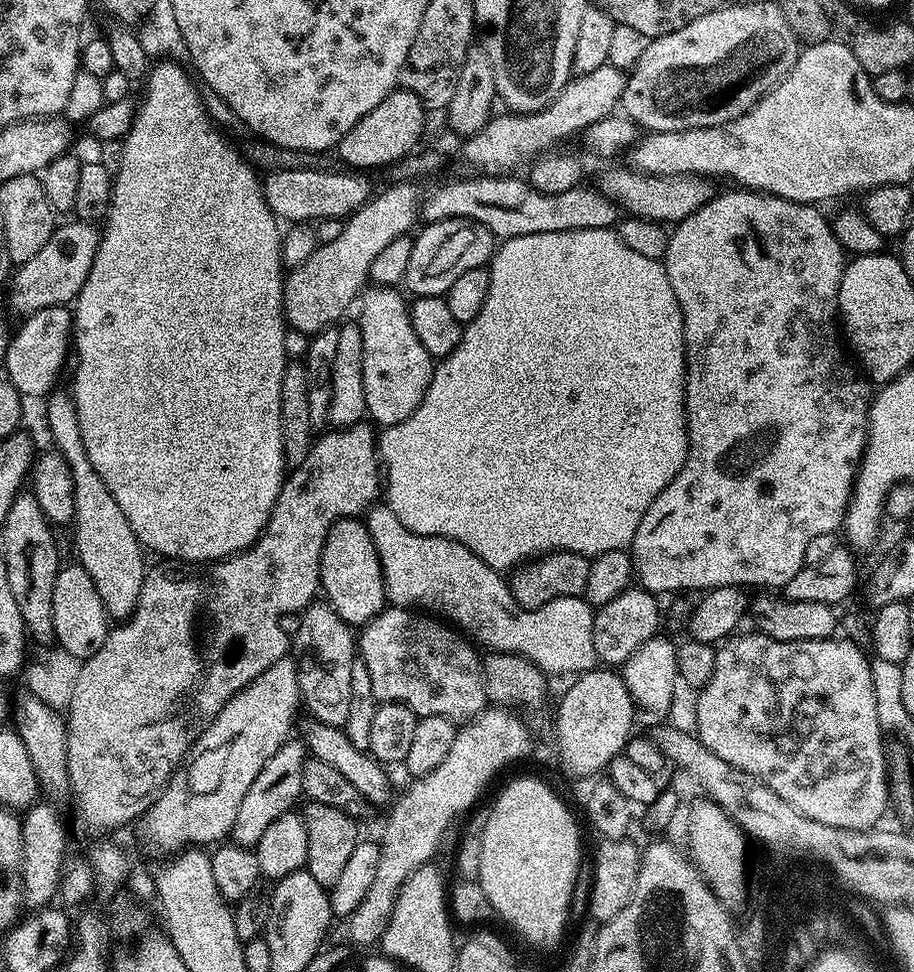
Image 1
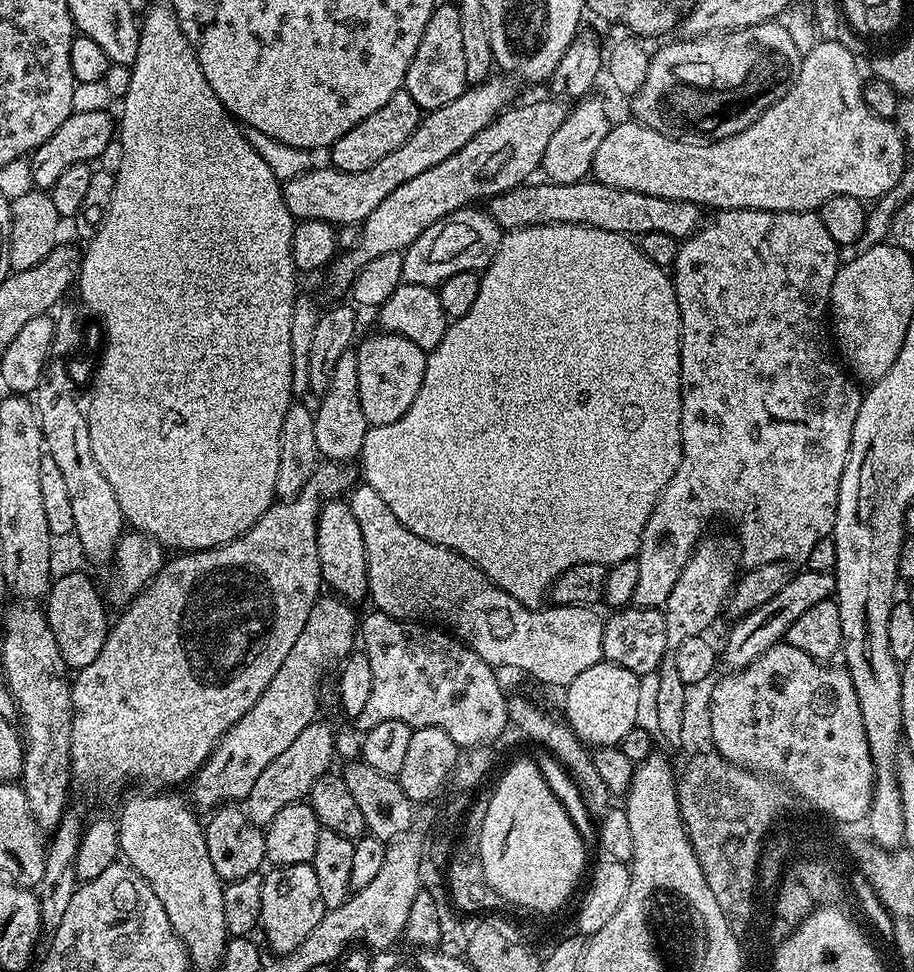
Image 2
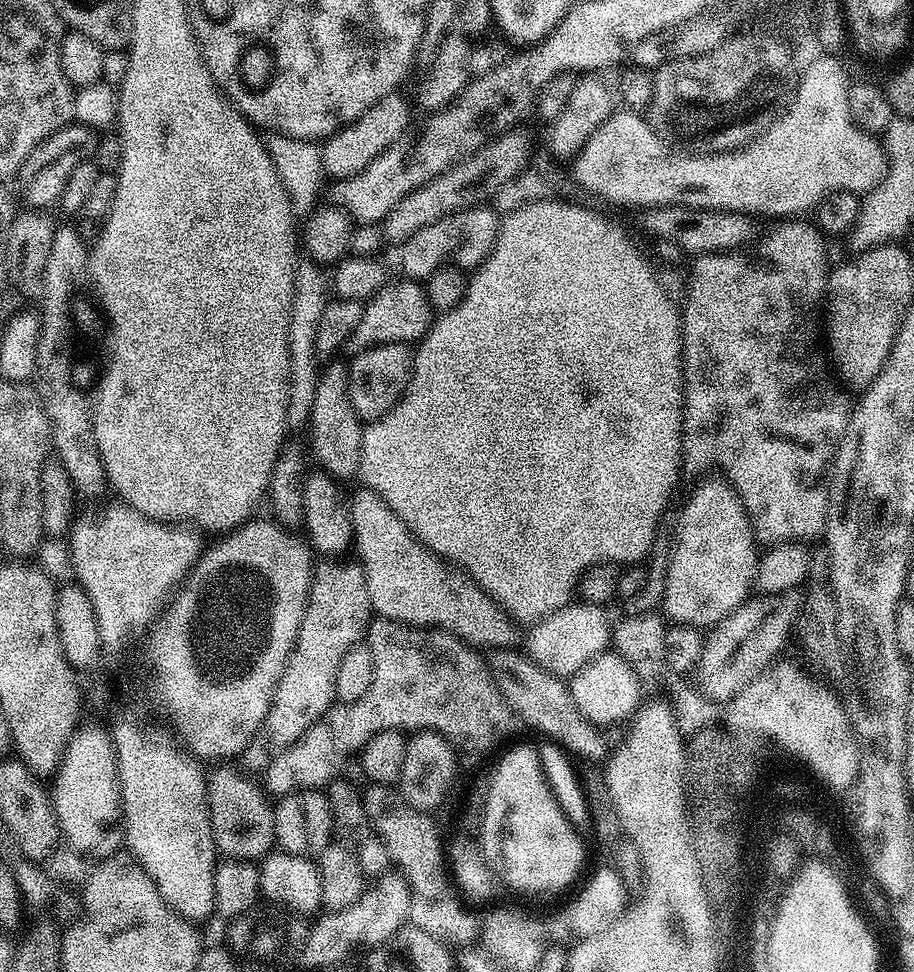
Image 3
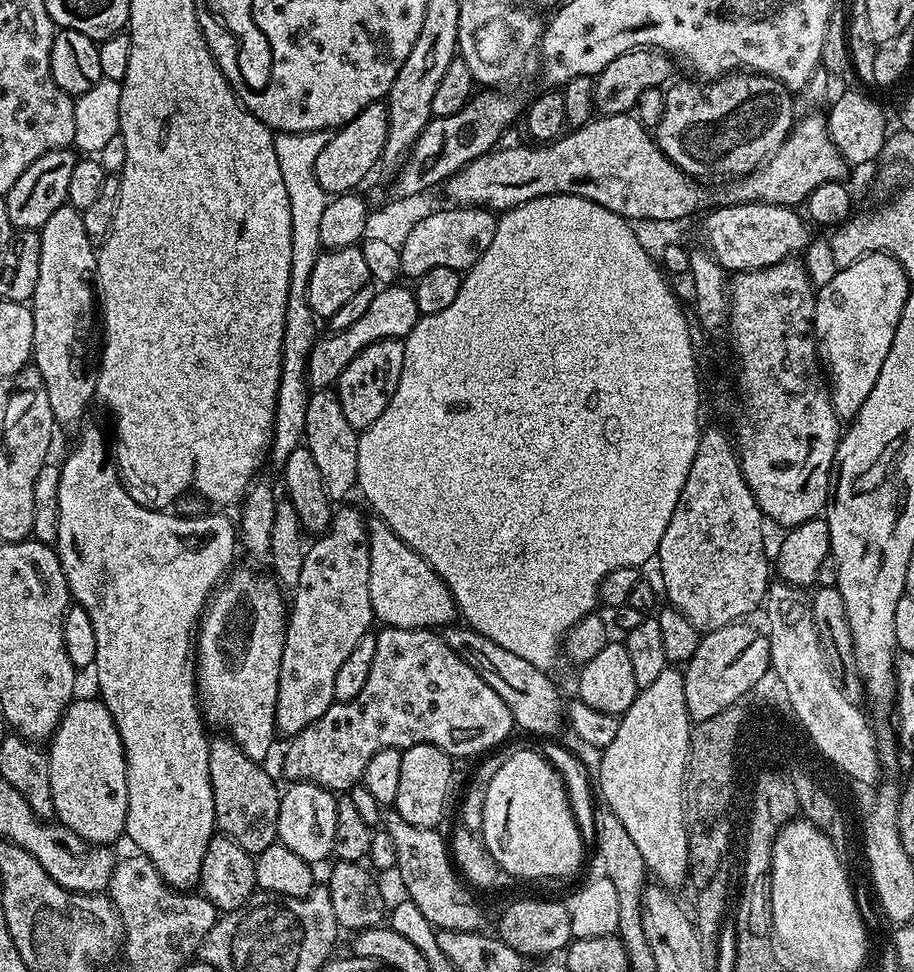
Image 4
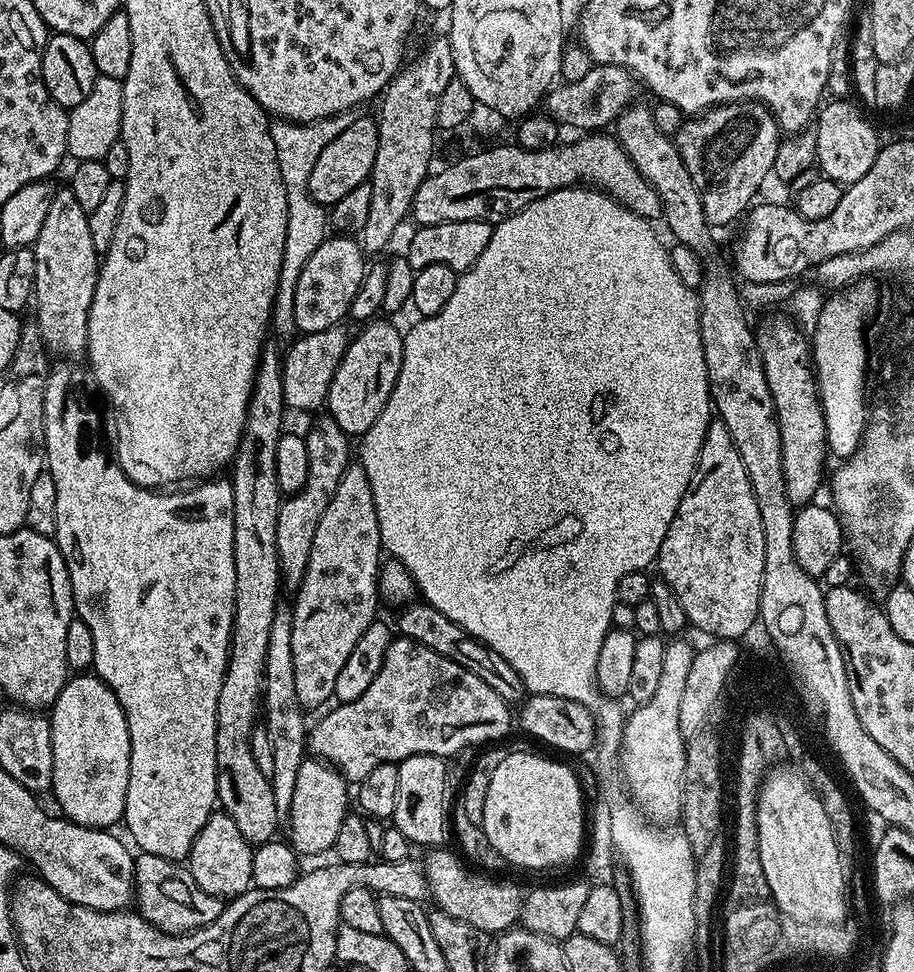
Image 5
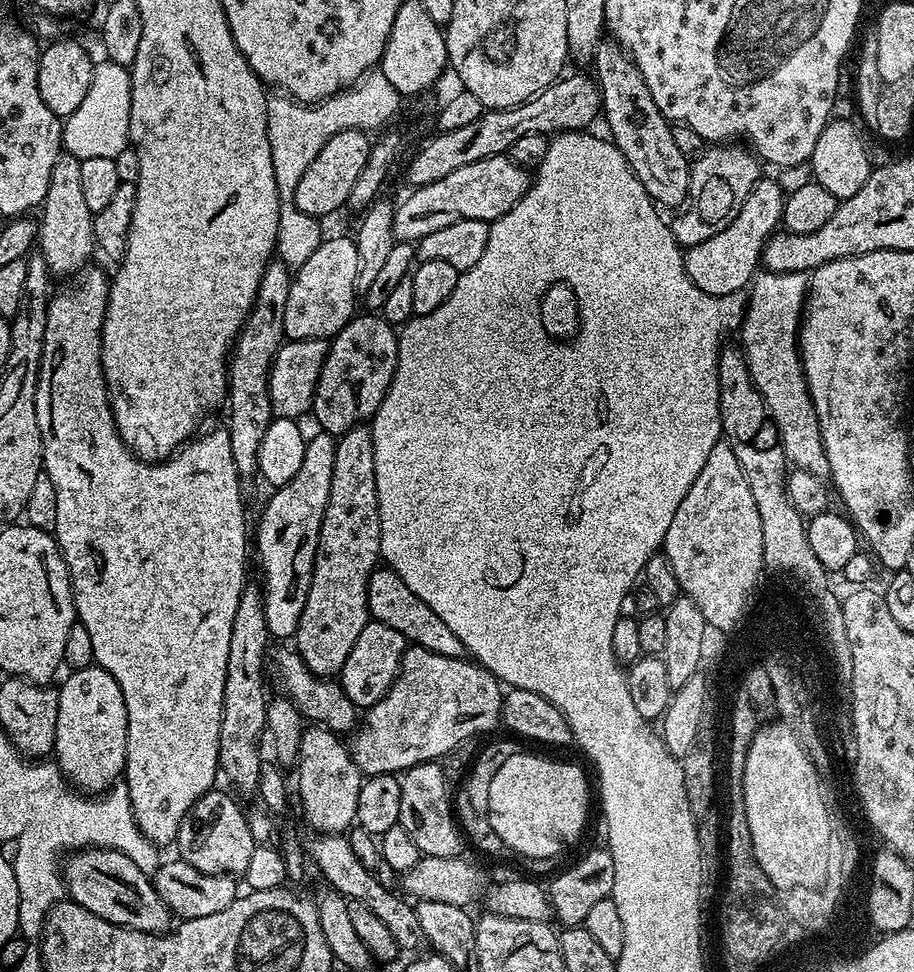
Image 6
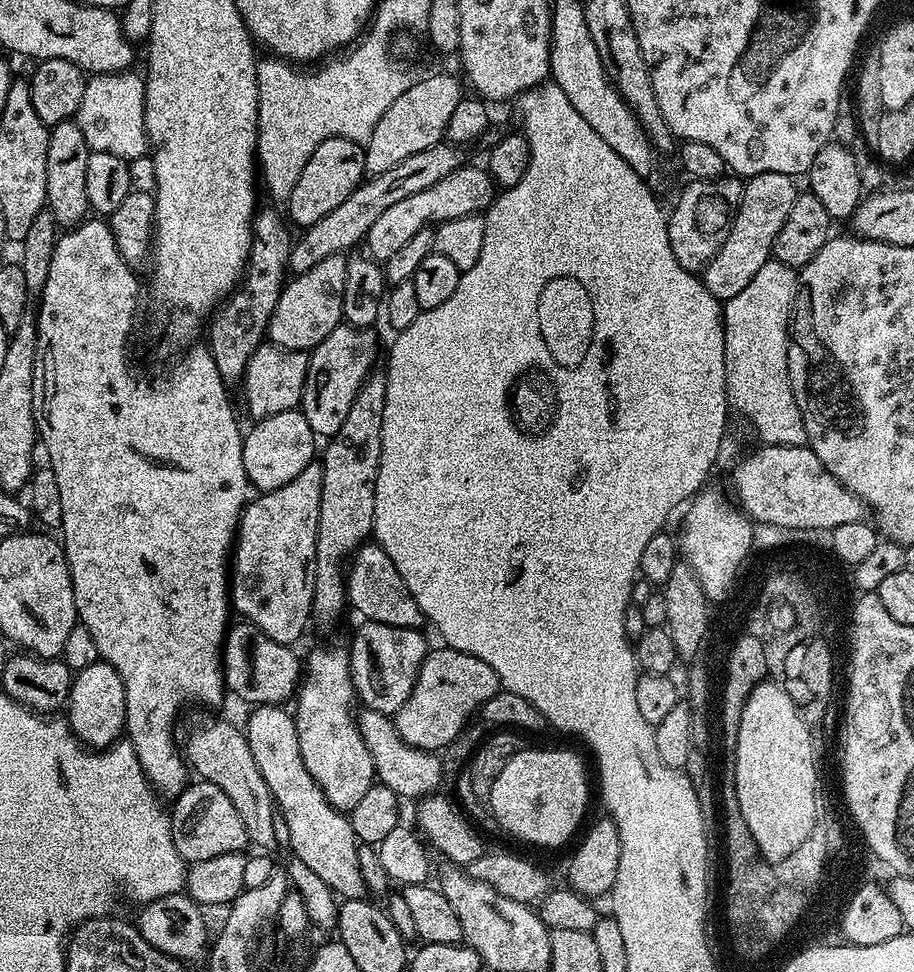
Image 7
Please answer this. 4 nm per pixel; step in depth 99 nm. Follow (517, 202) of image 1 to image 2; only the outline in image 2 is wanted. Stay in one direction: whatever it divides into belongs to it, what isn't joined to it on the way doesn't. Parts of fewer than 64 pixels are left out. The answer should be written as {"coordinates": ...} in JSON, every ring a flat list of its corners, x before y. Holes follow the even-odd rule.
{"coordinates":[[594,178,580,179,573,184,532,183,536,182,525,182,519,188,512,188,509,192,503,192,502,195,491,197,487,201,486,211,501,230,529,228,535,224,588,224,598,230,621,232,623,236,629,238,641,238,652,231,660,231,662,234,672,235,679,242,691,236,702,223,702,215,700,216,700,212,702,213,701,205,689,200,658,198,654,194,642,194,638,190,622,190,598,182]]}

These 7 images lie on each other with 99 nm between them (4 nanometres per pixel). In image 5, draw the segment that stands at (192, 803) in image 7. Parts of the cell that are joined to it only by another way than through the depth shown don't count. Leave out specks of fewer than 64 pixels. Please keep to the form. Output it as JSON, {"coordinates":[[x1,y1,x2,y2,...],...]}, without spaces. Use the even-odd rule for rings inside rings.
{"coordinates":[[222,810,213,811,206,826,198,830,198,838,194,838,192,849,188,851,186,867,188,873,206,890,206,894,214,894,221,898,235,898,253,887,254,874,253,845,238,831,234,818,230,818]]}

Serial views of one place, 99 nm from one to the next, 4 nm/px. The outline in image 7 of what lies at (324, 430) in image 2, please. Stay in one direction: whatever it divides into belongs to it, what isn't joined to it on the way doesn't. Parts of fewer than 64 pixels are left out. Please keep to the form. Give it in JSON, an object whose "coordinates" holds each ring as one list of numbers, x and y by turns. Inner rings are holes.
{"coordinates":[[313,462,286,486,278,486,273,492,261,492,249,499,240,515,240,527,236,534,234,557,230,562,230,604,241,612,243,619,259,632,265,632,269,640,295,645,295,640,307,630,312,620,314,582,316,581,316,543,318,542,318,518,322,510,323,463]]}

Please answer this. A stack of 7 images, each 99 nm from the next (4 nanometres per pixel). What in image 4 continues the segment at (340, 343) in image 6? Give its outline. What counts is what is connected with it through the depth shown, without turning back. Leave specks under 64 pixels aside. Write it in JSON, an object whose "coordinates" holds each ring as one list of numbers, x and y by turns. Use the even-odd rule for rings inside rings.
{"coordinates":[[403,339,398,340,379,340,370,346,366,346,353,360,348,363,346,370,342,370,340,379,334,385,334,391,340,405,342,406,342,414,346,414,346,422,350,422,350,426,357,430,363,430,371,426,374,418,378,418,378,414,382,414,382,410,386,410,386,406,390,402,390,398,394,394,394,390,398,386,398,378,402,378,402,362,404,361,404,342]]}

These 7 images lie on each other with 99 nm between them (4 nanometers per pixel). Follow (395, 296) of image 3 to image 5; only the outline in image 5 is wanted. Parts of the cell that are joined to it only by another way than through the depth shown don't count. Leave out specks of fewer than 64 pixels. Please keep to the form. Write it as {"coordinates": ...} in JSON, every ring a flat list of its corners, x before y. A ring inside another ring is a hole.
{"coordinates":[[343,323,321,332,300,334,287,345,288,353,282,356,282,390,284,402,289,409,296,412,312,412,315,408,323,409,328,403,328,387,334,378,334,370,338,370,338,362,348,349,350,332,344,329]]}

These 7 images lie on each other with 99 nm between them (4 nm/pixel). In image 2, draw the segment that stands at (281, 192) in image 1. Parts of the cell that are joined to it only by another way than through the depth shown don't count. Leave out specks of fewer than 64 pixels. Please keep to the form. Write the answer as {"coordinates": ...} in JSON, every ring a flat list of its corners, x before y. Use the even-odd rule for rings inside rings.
{"coordinates":[[492,74,480,84,471,85,462,95,454,98,454,102,446,102,446,106,427,113,414,134,410,134,410,138,402,142,402,146,398,146,398,150,393,150,386,154,386,158,374,162,370,170,343,172,331,166,313,166,308,171,283,181,286,210,290,210,296,220,321,220,337,226,363,225,365,218,374,214,376,207,391,192,398,190,402,182,410,182,410,178,430,170,430,166,446,162,446,158,450,158,450,154,458,154,458,150,462,150,462,146,466,146,466,142,470,142,474,134,486,130,486,126,490,126,490,122,511,101,508,100,512,96,511,83,513,81,503,75]]}

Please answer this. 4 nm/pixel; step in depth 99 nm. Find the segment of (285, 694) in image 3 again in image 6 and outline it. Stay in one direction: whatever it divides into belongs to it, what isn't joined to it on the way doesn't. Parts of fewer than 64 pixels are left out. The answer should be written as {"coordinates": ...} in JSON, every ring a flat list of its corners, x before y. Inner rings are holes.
{"coordinates":[[357,426,344,433,336,442,334,454,334,478,330,481,330,498,326,514,322,518,322,530,318,534,316,565,310,582,310,594,306,598,306,610,302,610,300,625,294,637,295,651,316,676,335,677,342,670,350,649,362,626,370,619,368,614,368,579,377,567,380,555,380,515,378,514,378,486,374,482,374,442,368,426]]}

